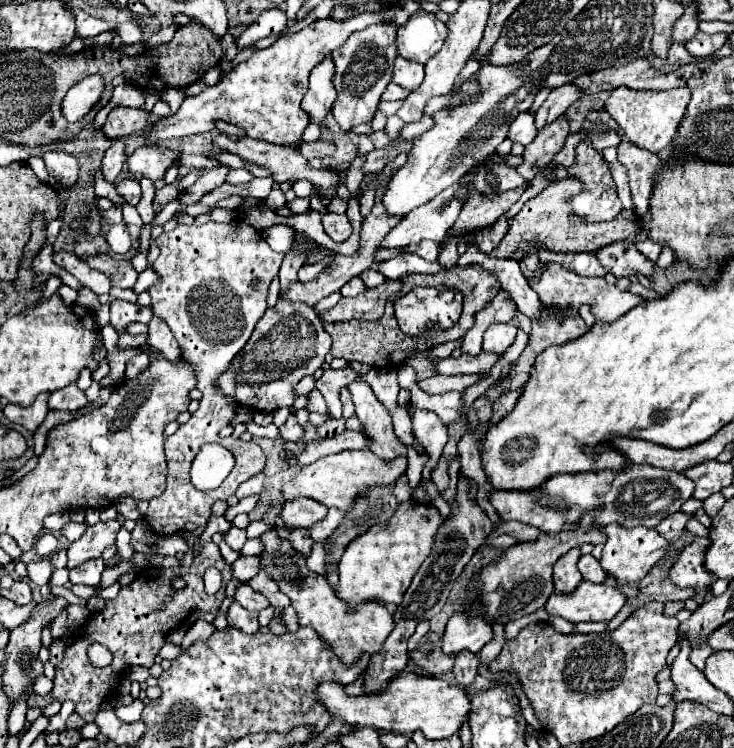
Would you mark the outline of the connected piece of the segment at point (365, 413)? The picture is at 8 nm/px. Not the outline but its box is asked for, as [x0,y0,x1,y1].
[350,382,408,460]

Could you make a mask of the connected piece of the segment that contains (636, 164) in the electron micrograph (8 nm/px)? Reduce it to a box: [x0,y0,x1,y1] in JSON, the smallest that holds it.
[618,142,662,218]

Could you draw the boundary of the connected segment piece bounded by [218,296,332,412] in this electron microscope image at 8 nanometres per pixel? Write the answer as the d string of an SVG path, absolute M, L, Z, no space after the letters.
M280 296L278 304L266 310L256 324L244 352L240 352L240 356L232 360L232 368L220 376L220 390L228 396L236 396L238 404L246 404L260 412L272 412L282 406L290 408L296 400L294 386L306 374L314 374L322 368L330 344L332 340L314 308L300 302L288 302Z

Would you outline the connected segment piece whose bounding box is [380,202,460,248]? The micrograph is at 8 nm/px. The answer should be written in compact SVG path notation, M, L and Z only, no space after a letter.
M432 202L424 204L424 208L414 208L396 228L386 234L380 248L404 248L422 240L442 242L448 230L454 226L458 214L460 208L444 208L444 212L436 212Z

